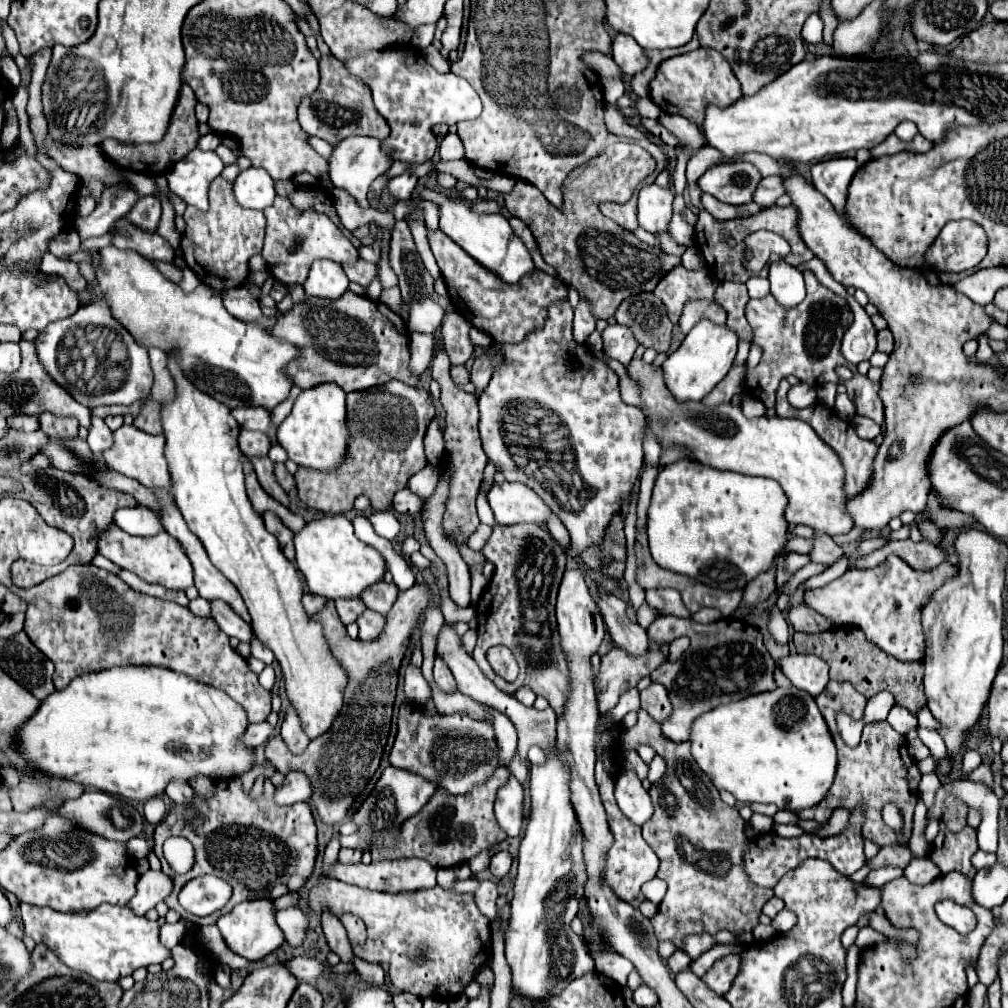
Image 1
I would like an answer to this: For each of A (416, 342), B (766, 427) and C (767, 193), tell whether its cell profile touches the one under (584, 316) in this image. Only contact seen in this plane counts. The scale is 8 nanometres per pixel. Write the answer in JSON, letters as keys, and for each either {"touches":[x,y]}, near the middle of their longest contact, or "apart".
{"A":"apart","B":"apart","C":"apart"}

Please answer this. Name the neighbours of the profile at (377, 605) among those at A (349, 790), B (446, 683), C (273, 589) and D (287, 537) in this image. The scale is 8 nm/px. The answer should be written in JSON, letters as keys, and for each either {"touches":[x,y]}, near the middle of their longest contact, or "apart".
{"A":{"touches":[393,604]},"B":"apart","C":"apart","D":"apart"}

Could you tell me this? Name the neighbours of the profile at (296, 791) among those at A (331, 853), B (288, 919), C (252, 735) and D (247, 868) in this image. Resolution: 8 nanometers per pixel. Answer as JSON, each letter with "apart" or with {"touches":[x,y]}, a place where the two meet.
{"A":"apart","B":"apart","C":"apart","D":{"touches":[286,805]}}

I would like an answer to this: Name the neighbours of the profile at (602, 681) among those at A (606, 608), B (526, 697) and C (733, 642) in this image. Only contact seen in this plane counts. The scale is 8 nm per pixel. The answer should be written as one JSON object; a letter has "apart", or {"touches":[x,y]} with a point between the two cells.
{"A":{"touches":[630,653]},"B":"apart","C":{"touches":[655,668]}}

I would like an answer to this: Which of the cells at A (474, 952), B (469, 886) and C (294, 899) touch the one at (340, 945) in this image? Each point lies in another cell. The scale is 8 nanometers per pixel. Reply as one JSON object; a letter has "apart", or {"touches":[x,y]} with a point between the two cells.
{"A":{"touches":[331,911]},"B":"apart","C":"apart"}

